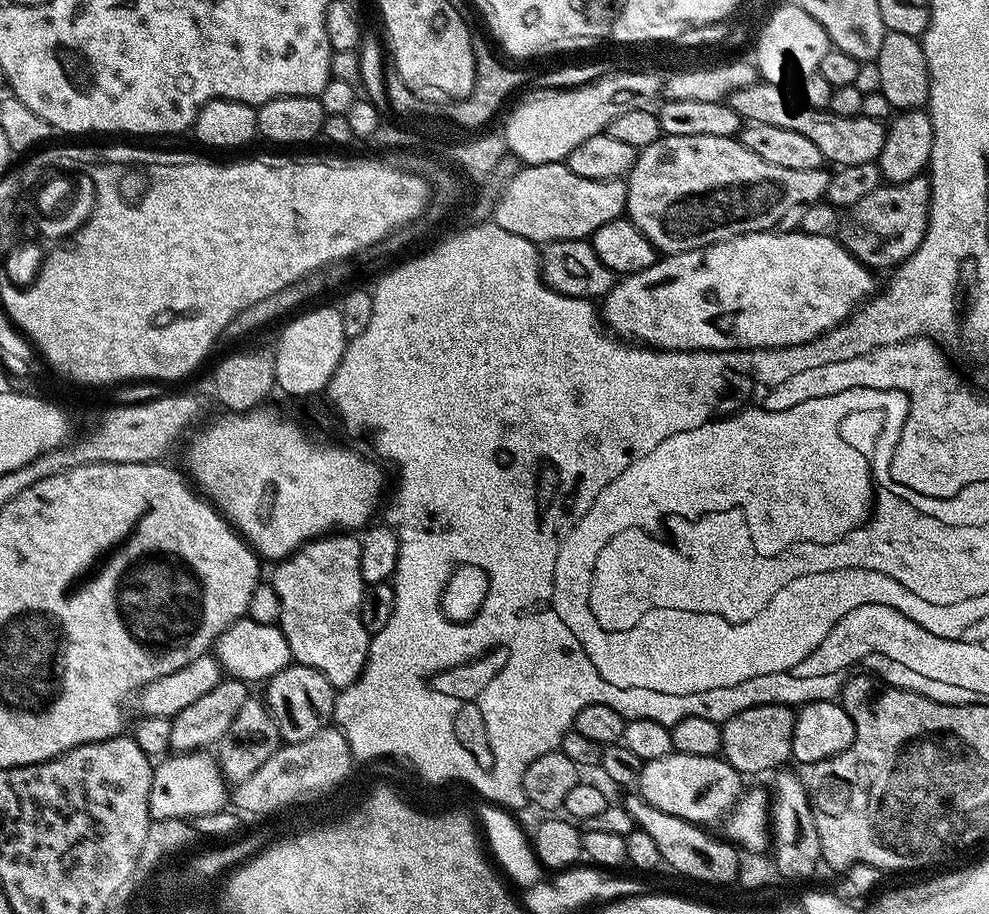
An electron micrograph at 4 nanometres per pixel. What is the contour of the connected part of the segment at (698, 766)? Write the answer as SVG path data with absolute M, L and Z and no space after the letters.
M672 752L666 758L644 761L638 781L638 794L650 802L650 806L666 810L666 814L674 814L692 824L712 826L715 820L716 823L723 821L740 799L740 780L741 773L736 772L734 766L727 764L719 755L699 756Z

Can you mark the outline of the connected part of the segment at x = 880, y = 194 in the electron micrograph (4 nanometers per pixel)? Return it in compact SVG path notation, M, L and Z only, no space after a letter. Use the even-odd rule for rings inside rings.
M924 174L910 178L904 184L881 183L878 190L873 190L867 198L862 198L862 202L843 213L838 224L840 243L867 268L895 269L905 260L910 260L914 250L922 246L928 225L931 193L932 185Z

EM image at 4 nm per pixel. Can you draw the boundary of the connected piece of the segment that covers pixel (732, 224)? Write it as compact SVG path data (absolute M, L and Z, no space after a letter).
M661 135L658 142L639 149L636 164L626 177L626 216L661 253L689 252L751 232L795 229L811 204L825 199L828 178L829 173L819 168L786 170L783 166L770 166L770 162L762 162L758 154L750 154L739 139L730 136Z

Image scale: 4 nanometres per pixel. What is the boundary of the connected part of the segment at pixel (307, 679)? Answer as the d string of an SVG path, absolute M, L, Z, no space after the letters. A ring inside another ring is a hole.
M293 662L274 674L267 681L266 688L268 712L278 726L278 734L283 743L302 742L333 723L338 692L318 670Z

